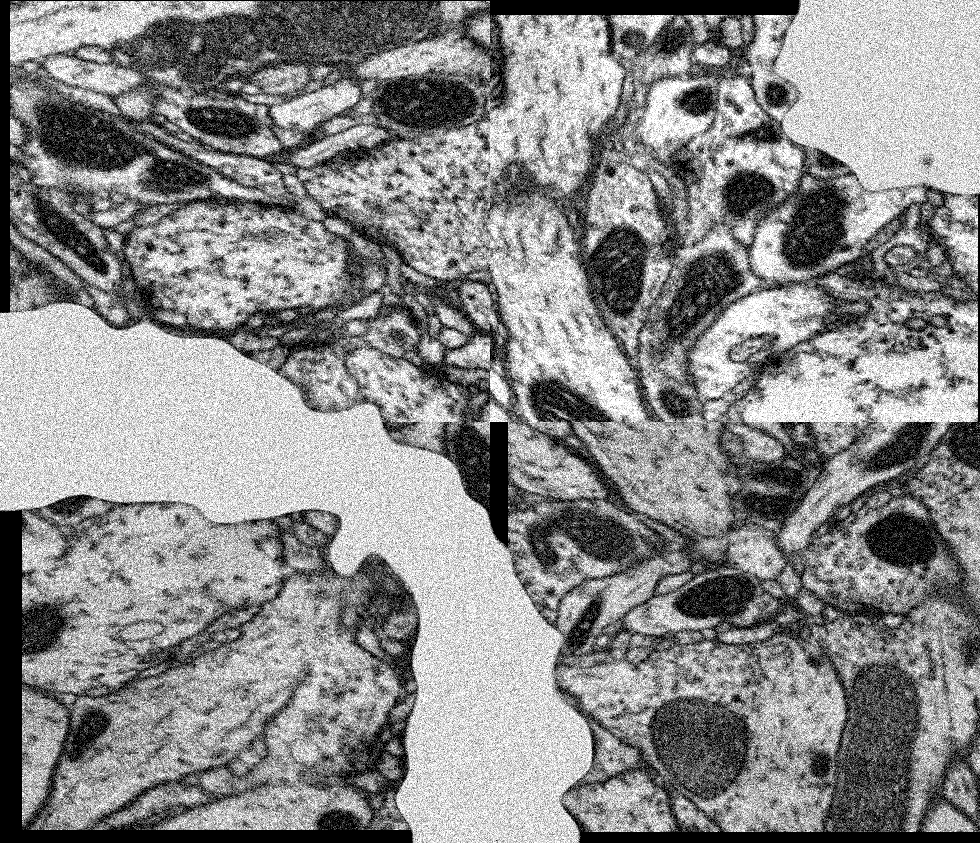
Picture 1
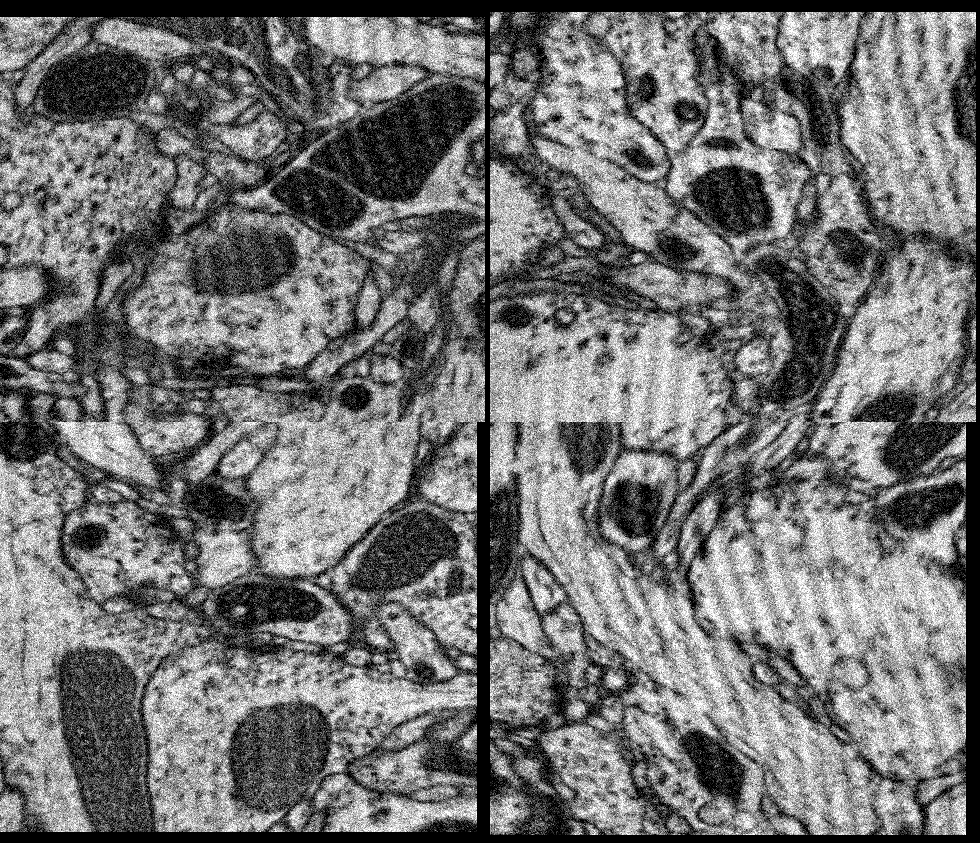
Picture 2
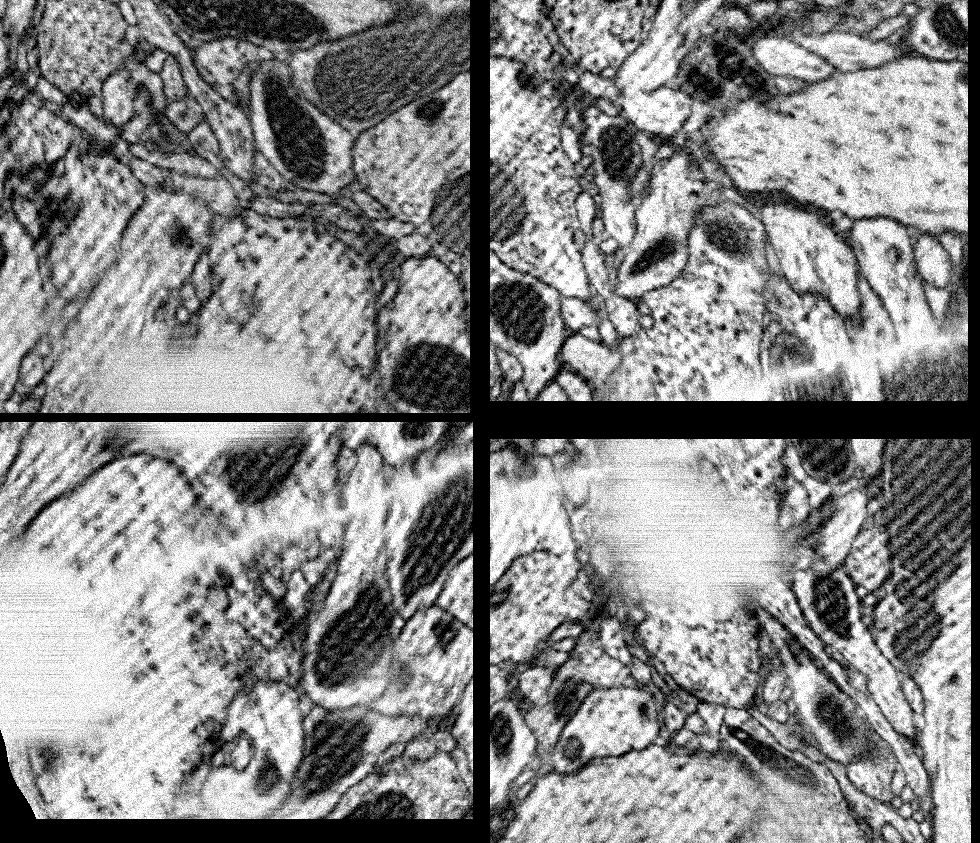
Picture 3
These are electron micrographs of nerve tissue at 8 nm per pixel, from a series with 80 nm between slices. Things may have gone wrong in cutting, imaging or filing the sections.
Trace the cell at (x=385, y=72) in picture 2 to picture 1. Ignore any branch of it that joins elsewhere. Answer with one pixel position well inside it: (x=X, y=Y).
(x=74, y=71)

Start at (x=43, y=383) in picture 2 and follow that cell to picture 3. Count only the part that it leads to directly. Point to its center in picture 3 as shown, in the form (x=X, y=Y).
(x=520, y=313)

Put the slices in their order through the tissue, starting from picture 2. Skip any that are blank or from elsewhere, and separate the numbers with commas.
2, 1, 3

